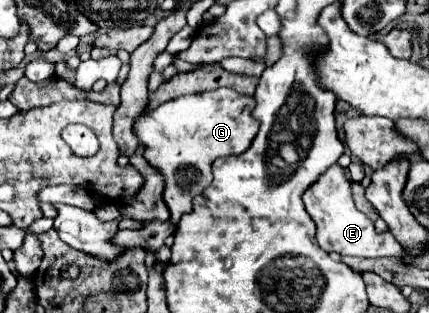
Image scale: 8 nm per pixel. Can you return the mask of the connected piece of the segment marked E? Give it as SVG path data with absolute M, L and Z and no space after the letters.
M338 163L332 165L308 191L304 193L304 205L316 223L316 241L324 251L336 251L340 255L358 255L358 257L390 257L402 255L402 245L392 237L392 233L376 233L374 223L356 209L350 189L350 179L344 173L344 167Z

